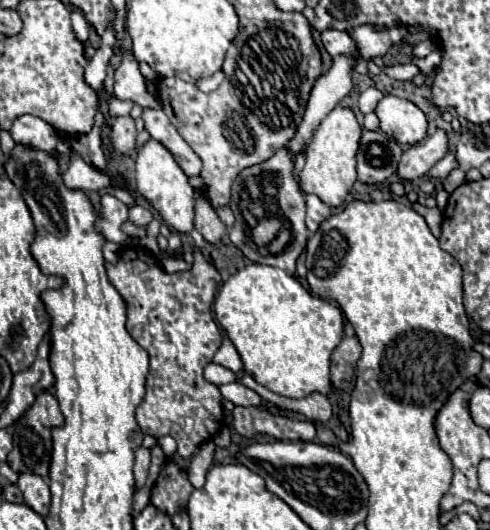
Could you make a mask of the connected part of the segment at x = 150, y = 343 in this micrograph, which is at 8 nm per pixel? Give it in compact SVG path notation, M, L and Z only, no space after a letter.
M126 247L116 265L106 265L110 283L118 289L122 299L128 305L128 333L132 339L142 345L150 355L150 375L146 379L146 395L136 409L136 421L146 435L164 437L170 435L178 443L178 453L182 457L192 457L202 443L210 441L224 425L224 407L222 395L216 385L204 379L204 367L212 361L214 353L222 343L222 333L212 317L214 295L222 283L218 271L212 263L208 263L200 251L194 253L194 265L182 273L166 273L158 267L154 255L146 253L146 249Z

